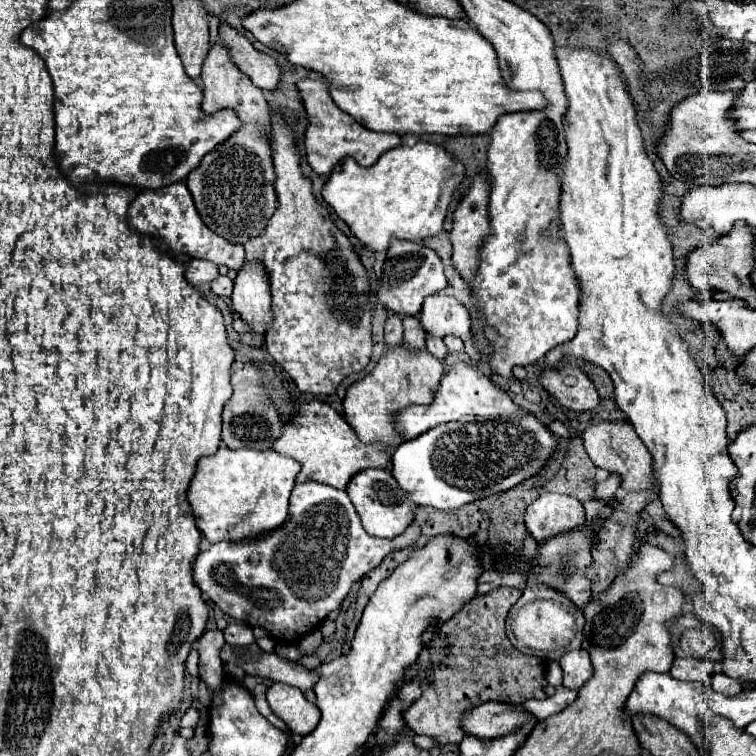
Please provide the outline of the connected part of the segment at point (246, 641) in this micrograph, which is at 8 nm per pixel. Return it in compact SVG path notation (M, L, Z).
M241 622L229 624L223 632L225 632L225 642L231 644L231 646L249 646L249 644L255 642L253 630L247 624L241 624Z

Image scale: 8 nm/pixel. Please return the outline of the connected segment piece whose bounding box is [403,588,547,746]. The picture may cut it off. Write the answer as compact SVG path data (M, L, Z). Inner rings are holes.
M495 588L483 596L475 596L451 620L425 630L419 660L405 674L411 680L421 668L433 664L429 670L431 682L423 684L423 696L403 712L407 726L415 734L431 736L439 746L459 744L465 738L461 718L471 708L489 700L523 704L525 700L547 698L543 660L515 650L505 634L507 612L519 596L519 588Z

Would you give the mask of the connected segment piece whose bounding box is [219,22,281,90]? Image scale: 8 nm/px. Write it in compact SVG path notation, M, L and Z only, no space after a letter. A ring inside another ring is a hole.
M225 22L219 24L219 38L223 38L227 52L231 54L231 60L239 66L239 70L243 74L247 74L251 78L251 82L257 88L261 88L261 90L277 88L281 70L271 56L257 52L245 36L241 36L235 28L231 28Z

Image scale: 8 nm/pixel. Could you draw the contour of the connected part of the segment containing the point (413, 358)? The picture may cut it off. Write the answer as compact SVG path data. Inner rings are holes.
M397 346L395 350L389 348L387 354L373 368L373 372L347 390L343 400L343 418L347 420L347 424L351 424L355 434L359 434L361 442L381 444L383 450L391 452L403 438L395 430L395 414L401 408L405 410L413 404L431 404L441 376L443 364L429 352L409 352L403 346Z

